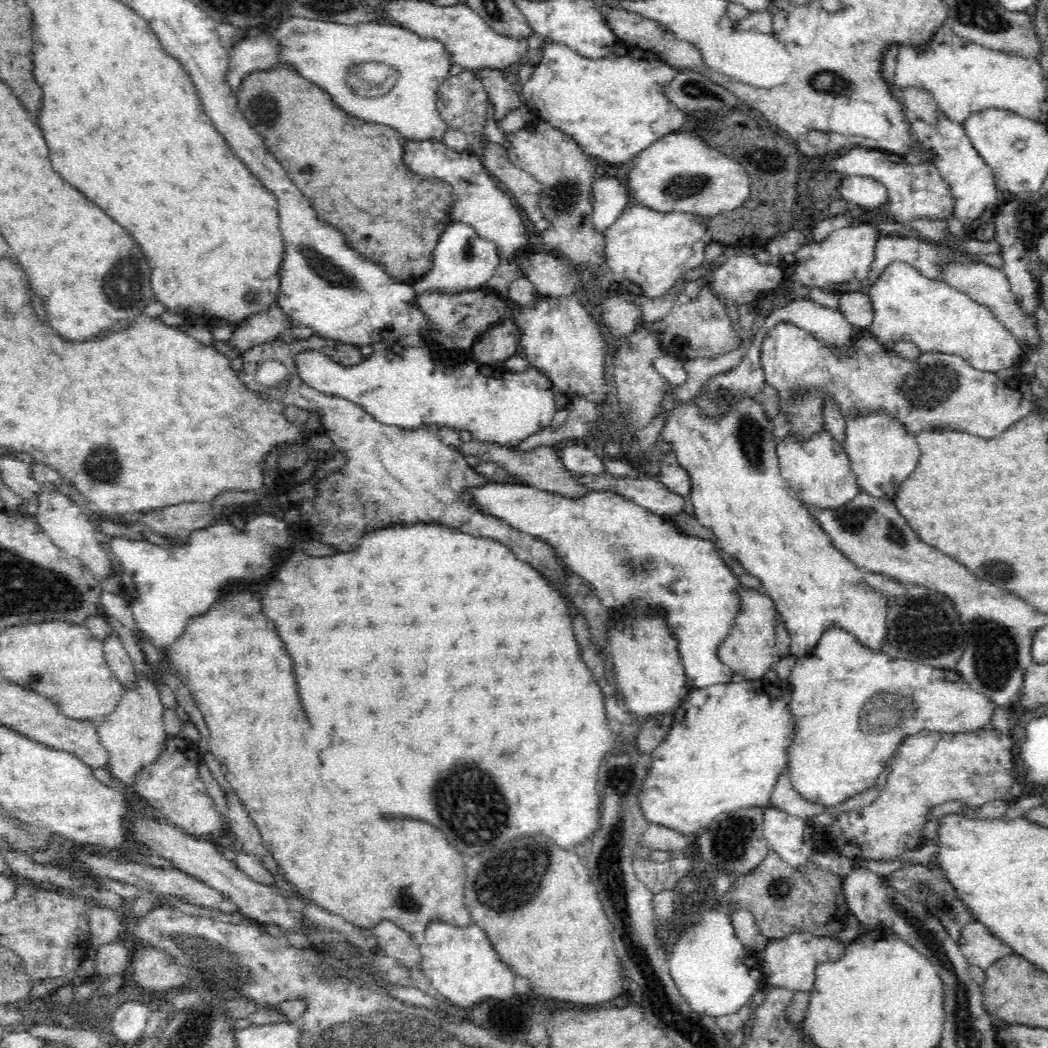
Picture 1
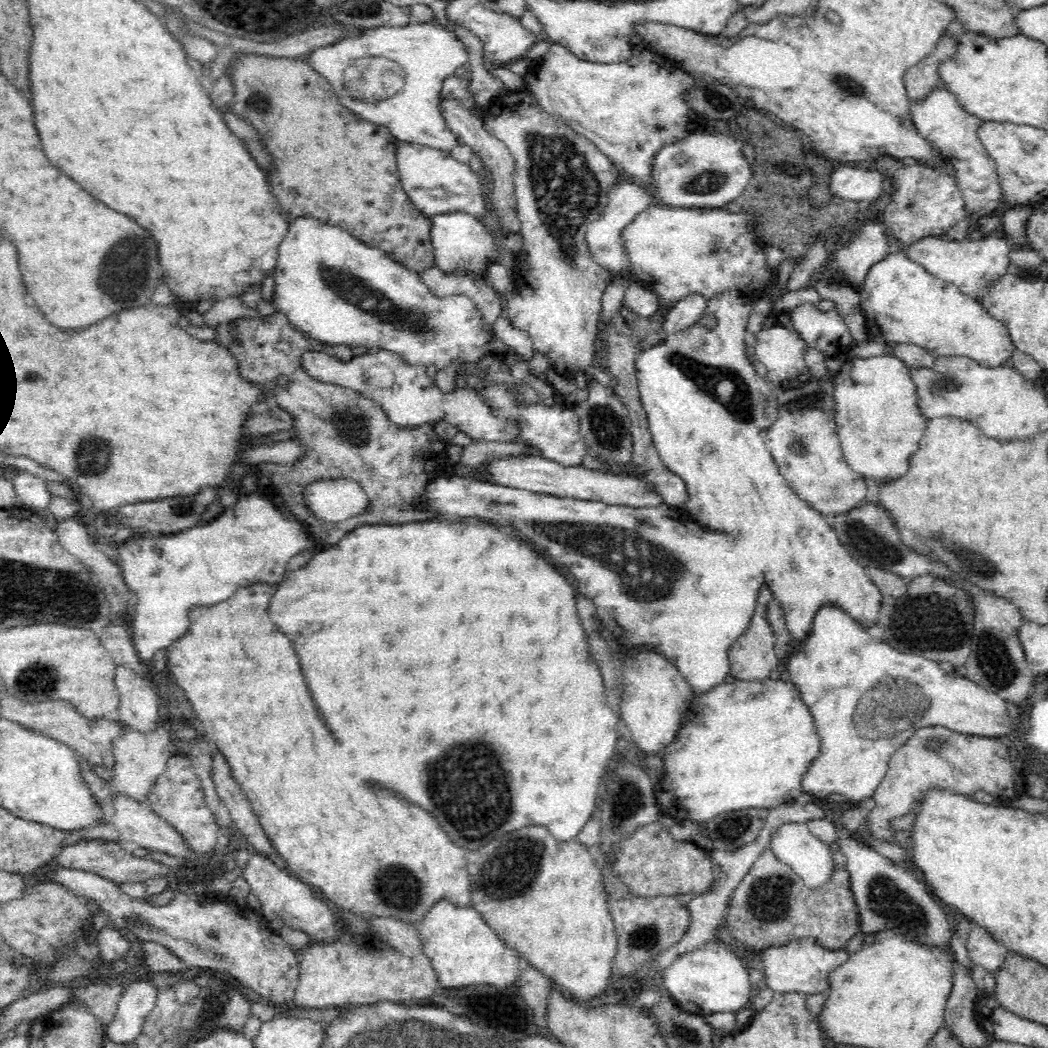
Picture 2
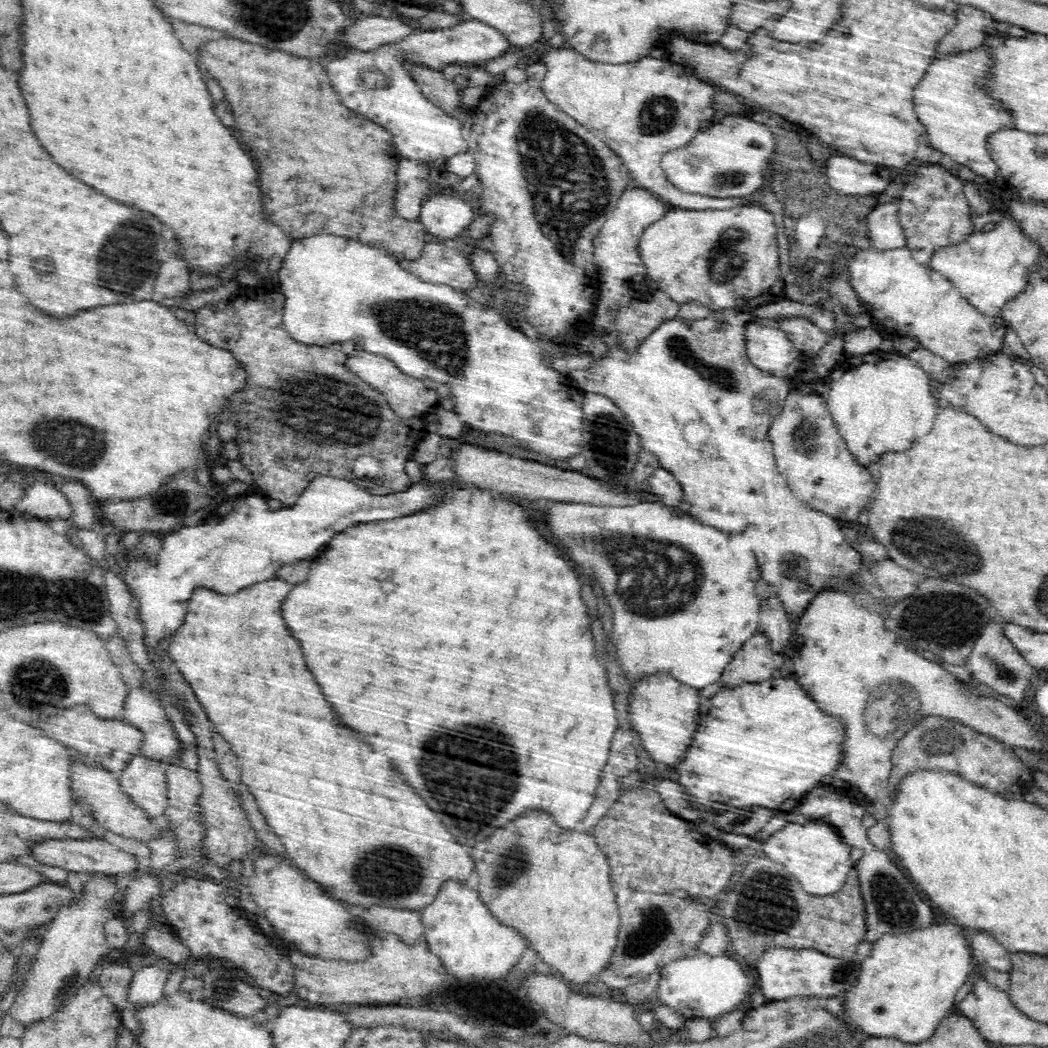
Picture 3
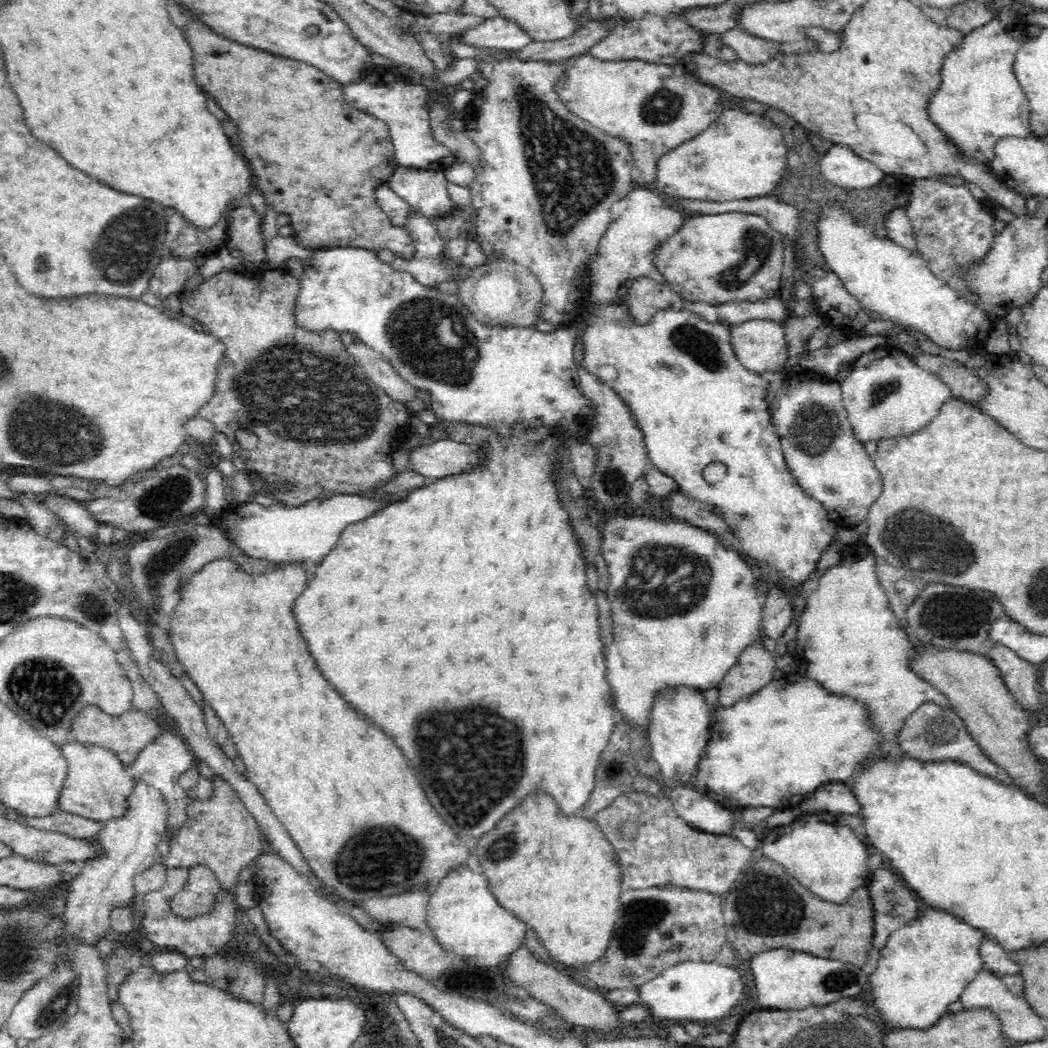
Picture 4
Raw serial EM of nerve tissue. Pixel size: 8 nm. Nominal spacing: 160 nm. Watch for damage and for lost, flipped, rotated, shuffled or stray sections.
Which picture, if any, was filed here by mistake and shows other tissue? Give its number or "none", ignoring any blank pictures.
none

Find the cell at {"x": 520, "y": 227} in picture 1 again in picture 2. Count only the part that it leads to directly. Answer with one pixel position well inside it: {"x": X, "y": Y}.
{"x": 436, "y": 183}

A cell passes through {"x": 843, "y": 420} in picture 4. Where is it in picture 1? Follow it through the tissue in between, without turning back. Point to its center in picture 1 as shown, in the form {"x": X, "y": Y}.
{"x": 819, "y": 469}

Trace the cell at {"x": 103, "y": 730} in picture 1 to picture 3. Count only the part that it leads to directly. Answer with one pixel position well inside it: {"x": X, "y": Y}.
{"x": 145, "y": 782}

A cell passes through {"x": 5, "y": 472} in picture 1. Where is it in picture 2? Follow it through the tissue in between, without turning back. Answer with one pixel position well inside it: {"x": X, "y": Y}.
{"x": 33, "y": 492}

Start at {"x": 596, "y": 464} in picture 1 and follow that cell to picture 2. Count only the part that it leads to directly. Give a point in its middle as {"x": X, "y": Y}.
{"x": 336, "y": 289}

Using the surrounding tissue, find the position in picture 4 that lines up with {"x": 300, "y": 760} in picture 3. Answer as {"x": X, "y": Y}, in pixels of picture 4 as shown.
{"x": 300, "y": 760}

